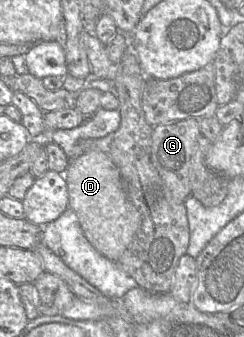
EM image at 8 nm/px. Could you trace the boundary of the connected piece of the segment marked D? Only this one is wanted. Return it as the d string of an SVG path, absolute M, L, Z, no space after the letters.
M91 150L71 159L64 176L68 206L77 215L85 237L100 254L117 261L133 241L141 224L139 212L126 197L118 168L108 155Z

